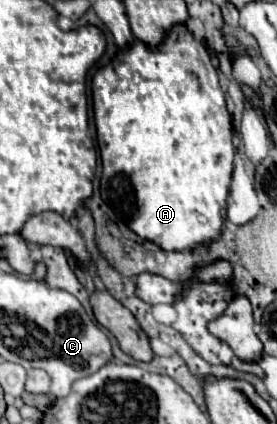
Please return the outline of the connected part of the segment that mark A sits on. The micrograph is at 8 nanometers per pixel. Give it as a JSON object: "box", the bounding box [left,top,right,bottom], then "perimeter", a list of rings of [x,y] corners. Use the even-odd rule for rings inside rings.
{"box":[93,25,235,251],"perimeter":[[[175,25],[165,37],[165,41],[159,43],[157,47],[149,47],[141,41],[135,41],[133,45],[117,53],[117,57],[107,67],[97,71],[93,77],[93,111],[95,111],[95,127],[97,127],[97,145],[99,145],[101,163],[103,163],[101,197],[117,213],[117,217],[125,221],[125,225],[131,231],[135,231],[141,239],[147,239],[165,251],[187,251],[197,245],[207,245],[215,241],[225,223],[227,195],[229,195],[231,173],[233,173],[233,157],[235,157],[233,127],[231,127],[231,115],[225,105],[225,93],[219,85],[217,69],[213,67],[207,49],[193,39],[191,31],[185,25]]]}

